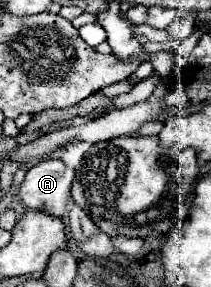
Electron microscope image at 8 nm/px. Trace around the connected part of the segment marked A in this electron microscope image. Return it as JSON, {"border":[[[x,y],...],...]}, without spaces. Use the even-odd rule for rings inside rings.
{"border":[[[44,158],[28,168],[18,196],[30,210],[48,210],[66,218],[66,196],[72,180],[74,170],[66,168],[62,160]]]}

